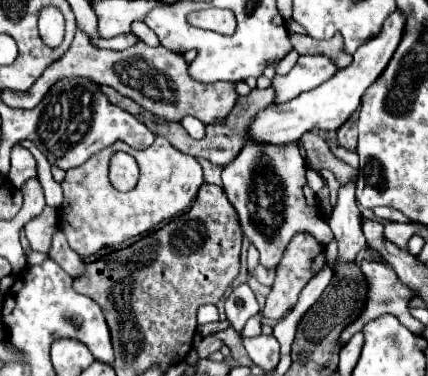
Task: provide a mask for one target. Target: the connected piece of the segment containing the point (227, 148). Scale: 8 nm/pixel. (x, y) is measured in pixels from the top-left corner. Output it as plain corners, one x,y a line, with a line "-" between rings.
103,86
103,92
105,92
105,96
109,98
109,102
113,102
113,104
117,104
119,108
127,110
129,114
133,114
139,122
143,122
149,130
153,130
155,136
163,136
165,140
169,140
169,142
171,142
177,150
181,150
183,154
189,154
189,156
193,156
193,158
205,158
205,160
209,160
209,162
215,164
215,166
227,166
229,162
233,162
233,158
237,158
239,150
241,150
243,144
245,144
245,134
247,134
249,122
253,120
253,114
257,114
257,110
269,106
269,104
275,100
275,90
273,90
273,88
267,88
267,90
255,88
255,90
251,90
247,96
241,96
241,98
237,100
237,106
229,112
229,116
225,118
225,122
211,122
211,124
207,124
207,126
205,126
205,134
207,134
207,136
205,136
203,140
193,140
189,134
185,134
185,128
183,128
179,122
167,122
167,120
163,120
163,118
157,118
155,114
143,110
143,108
137,106
133,100
121,96
117,90
113,90
113,88
109,88
109,86

